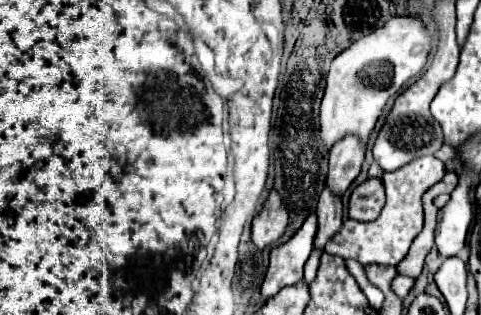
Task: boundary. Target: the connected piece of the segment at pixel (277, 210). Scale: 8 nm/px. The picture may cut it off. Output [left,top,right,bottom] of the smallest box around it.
[253,189,287,249]

